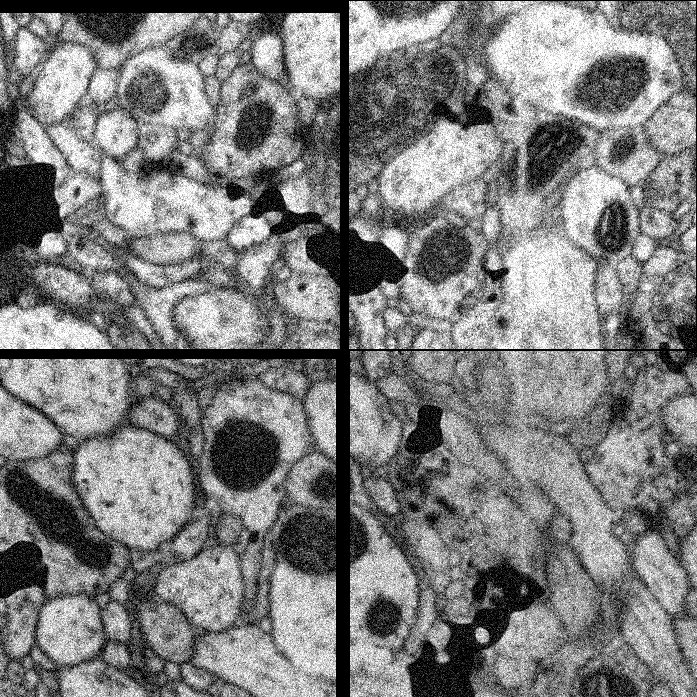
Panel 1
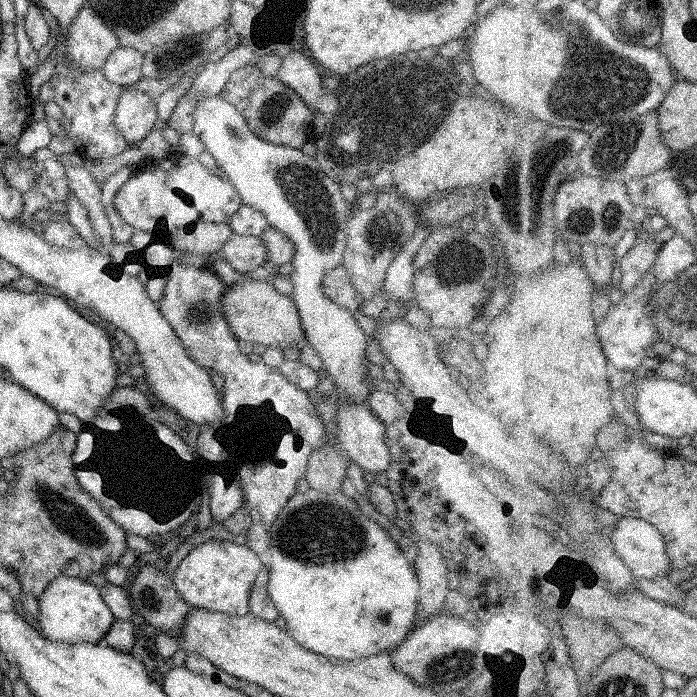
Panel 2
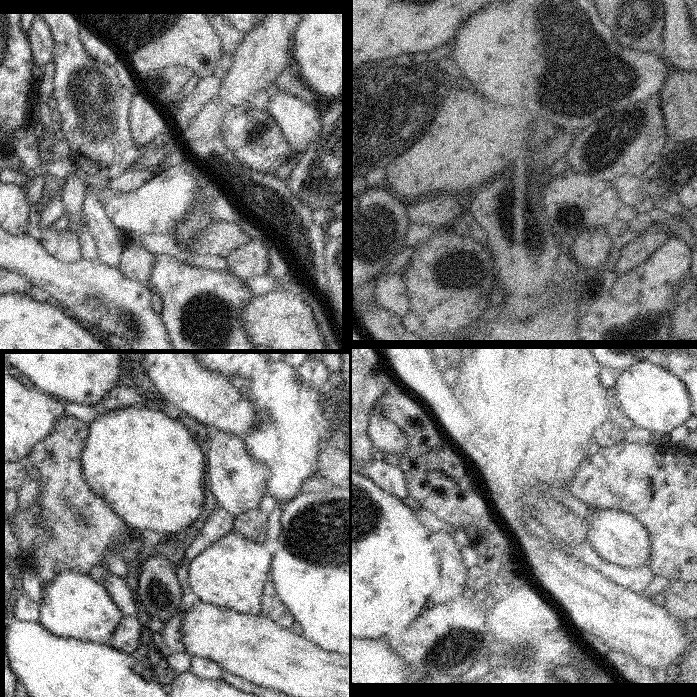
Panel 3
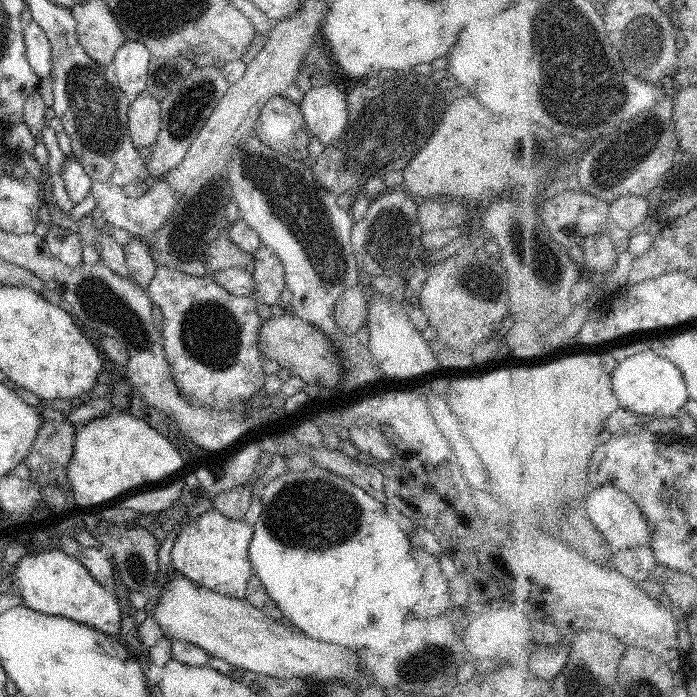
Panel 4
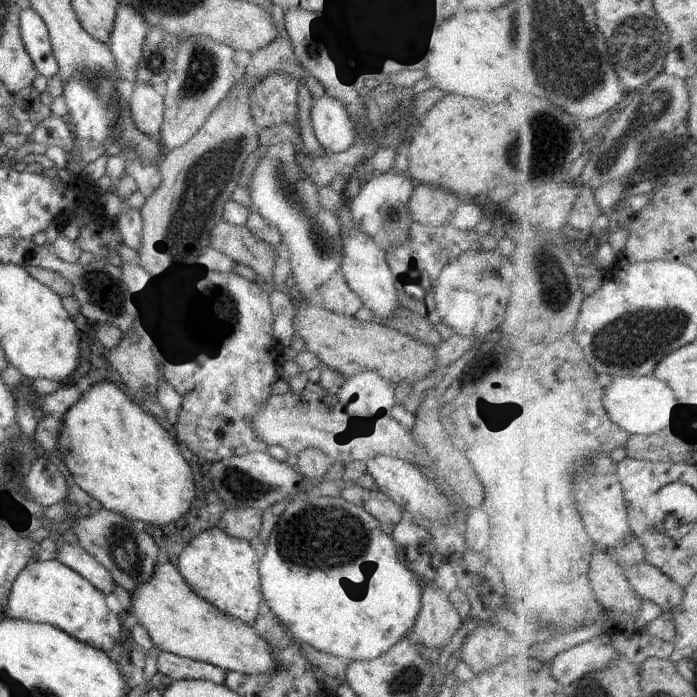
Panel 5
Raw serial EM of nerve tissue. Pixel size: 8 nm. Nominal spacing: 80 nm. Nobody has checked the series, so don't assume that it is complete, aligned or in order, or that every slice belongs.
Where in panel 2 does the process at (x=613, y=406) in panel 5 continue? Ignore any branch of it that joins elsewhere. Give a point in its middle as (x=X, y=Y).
(x=673, y=409)

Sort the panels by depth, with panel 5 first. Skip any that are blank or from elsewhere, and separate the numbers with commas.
5, 4, 3, 2, 1

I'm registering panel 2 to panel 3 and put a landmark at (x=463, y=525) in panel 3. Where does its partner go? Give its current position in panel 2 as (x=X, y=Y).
(x=446, y=550)

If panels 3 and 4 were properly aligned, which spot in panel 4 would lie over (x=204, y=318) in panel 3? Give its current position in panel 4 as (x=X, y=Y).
(x=204, y=331)

